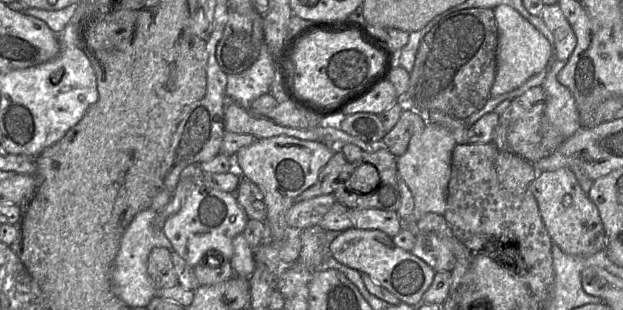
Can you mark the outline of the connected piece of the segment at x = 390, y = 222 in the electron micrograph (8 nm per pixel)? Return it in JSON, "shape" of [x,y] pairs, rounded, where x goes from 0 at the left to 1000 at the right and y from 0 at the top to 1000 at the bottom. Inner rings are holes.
{"shape":[[[559,674],[567,735],[610,742],[631,768],[642,742],[642,713],[636,681],[607,674]]]}

